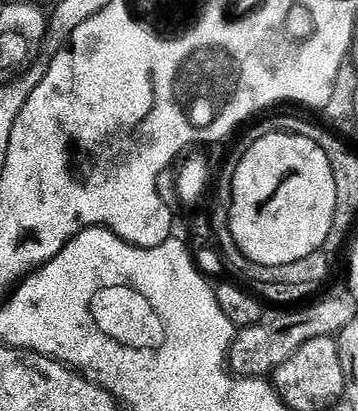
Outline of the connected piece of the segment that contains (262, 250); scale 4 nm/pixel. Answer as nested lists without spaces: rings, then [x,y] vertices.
[[[277,131],[258,139],[238,163],[232,174],[232,199],[226,220],[240,252],[255,265],[265,265],[268,261],[280,261],[284,265],[298,263],[298,259],[306,259],[324,248],[334,223],[336,202],[334,171],[326,151],[322,151],[317,141],[301,137],[299,133]]]

